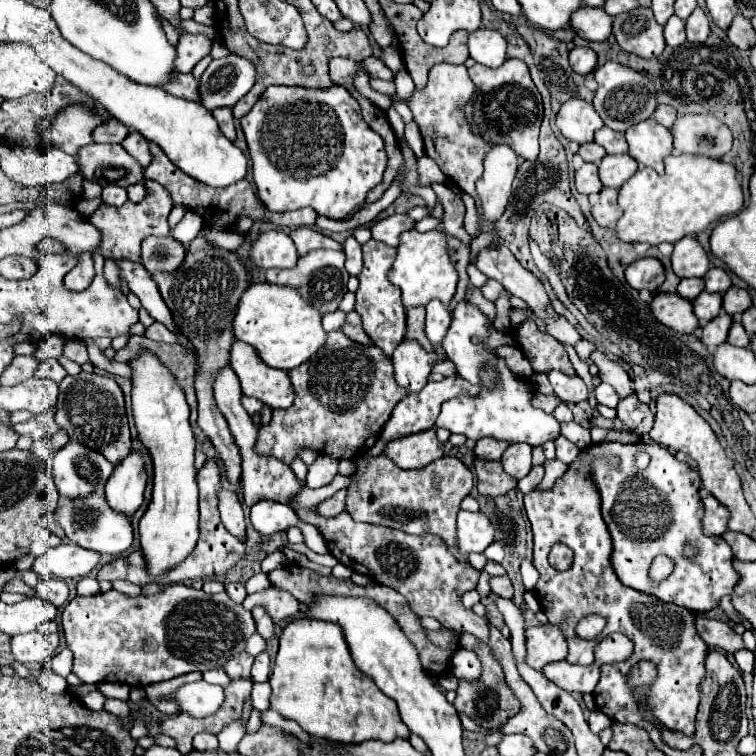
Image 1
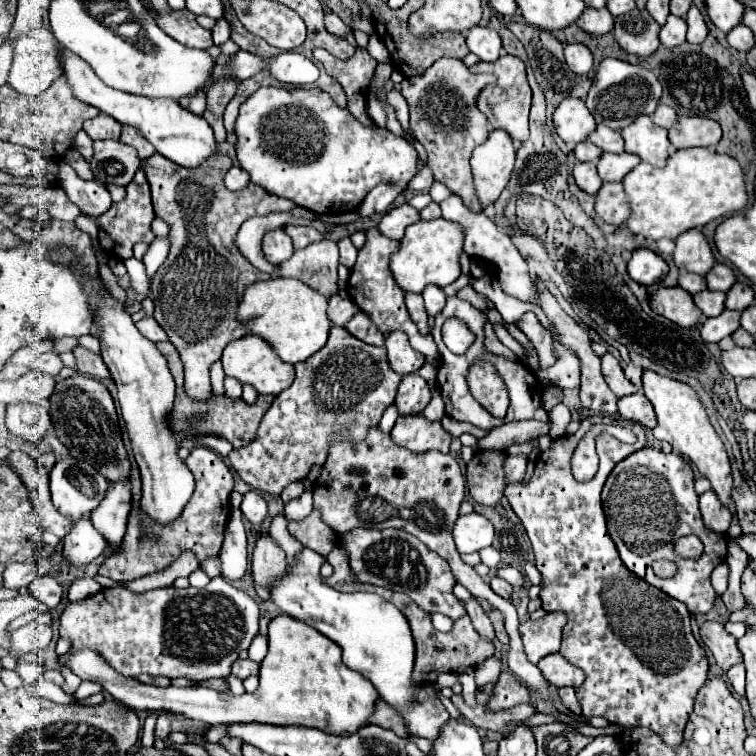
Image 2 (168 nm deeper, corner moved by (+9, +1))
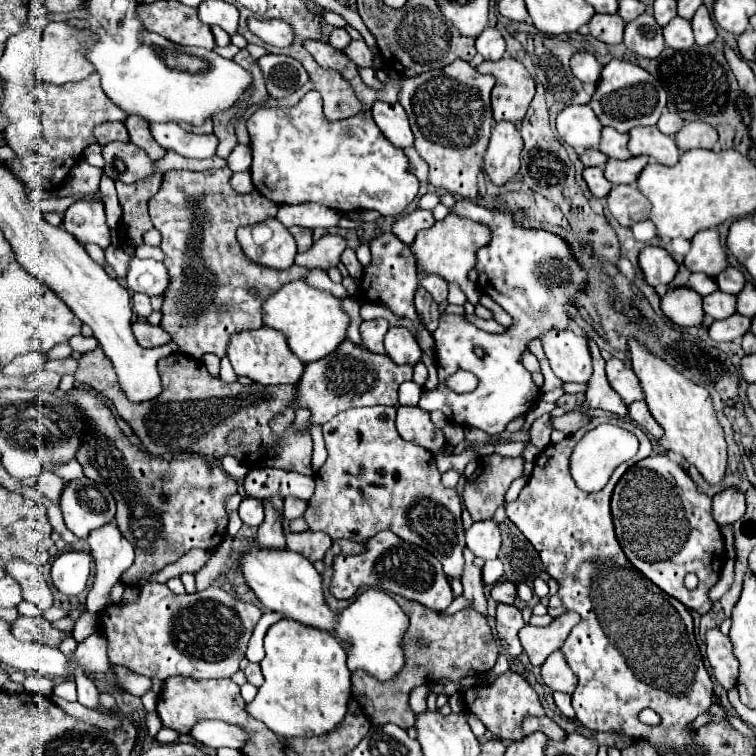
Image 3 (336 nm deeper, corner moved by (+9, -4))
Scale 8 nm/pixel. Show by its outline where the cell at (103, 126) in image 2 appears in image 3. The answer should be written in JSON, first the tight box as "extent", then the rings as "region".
{"extent":[95,123,129,145],"region":[[[103,123],[95,127],[95,137],[99,145],[107,145],[111,141],[129,141],[129,133],[123,123]]]}

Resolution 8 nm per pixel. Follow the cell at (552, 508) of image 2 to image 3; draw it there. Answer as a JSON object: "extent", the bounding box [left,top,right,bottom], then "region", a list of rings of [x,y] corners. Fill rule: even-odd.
{"extent":[507,417,713,751],"region":[[[599,417],[593,419],[587,427],[579,429],[575,435],[565,437],[561,443],[547,445],[535,459],[535,469],[521,489],[519,497],[509,503],[507,517],[517,525],[517,529],[531,541],[537,549],[547,573],[559,583],[559,591],[549,599],[549,615],[559,617],[565,611],[575,611],[581,615],[581,623],[569,633],[565,645],[561,647],[569,667],[579,677],[579,685],[573,693],[573,709],[575,717],[581,721],[583,727],[591,731],[609,731],[609,733],[623,733],[631,739],[643,739],[651,747],[665,747],[675,751],[691,751],[695,733],[689,729],[689,723],[695,721],[697,715],[705,713],[713,703],[713,683],[703,665],[703,657],[693,637],[693,619],[687,607],[677,599],[671,599],[667,593],[659,591],[649,579],[639,575],[635,567],[631,567],[629,559],[625,557],[613,527],[611,517],[611,493],[621,479],[621,475],[635,465],[637,461],[651,455],[651,441],[649,437],[637,427],[631,425],[629,419],[619,417]],[[601,421],[617,423],[619,427],[631,431],[639,440],[639,449],[631,461],[619,465],[615,475],[597,493],[581,491],[571,473],[569,473],[569,457],[573,453],[575,443]],[[641,709],[653,709],[659,713],[661,723],[655,727],[643,725],[639,721]]]}

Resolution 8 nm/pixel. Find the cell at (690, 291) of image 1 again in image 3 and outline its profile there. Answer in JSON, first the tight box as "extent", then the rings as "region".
{"extent":[689,273,719,297],"region":[[[693,273],[691,279],[689,279],[689,287],[695,289],[703,297],[711,295],[711,293],[715,293],[719,289],[719,285],[715,283],[715,279],[709,277],[709,275],[705,275],[705,273]]]}

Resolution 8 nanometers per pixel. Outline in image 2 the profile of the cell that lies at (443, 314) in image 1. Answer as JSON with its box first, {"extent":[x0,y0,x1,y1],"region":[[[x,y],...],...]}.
{"extent":[423,286,447,318],"region":[[[427,286],[427,290],[423,290],[423,298],[425,298],[425,310],[431,318],[435,318],[443,310],[447,300],[445,292],[437,286]]]}

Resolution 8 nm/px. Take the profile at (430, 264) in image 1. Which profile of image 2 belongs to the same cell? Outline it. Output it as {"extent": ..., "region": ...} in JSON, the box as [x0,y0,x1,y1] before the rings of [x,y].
{"extent":[389,218,463,294],"region":[[[443,218],[429,220],[429,222],[415,222],[407,226],[399,250],[391,256],[389,268],[403,292],[421,294],[429,284],[437,288],[445,288],[459,278],[461,250],[463,250],[463,228],[459,228],[459,224],[447,222]]]}

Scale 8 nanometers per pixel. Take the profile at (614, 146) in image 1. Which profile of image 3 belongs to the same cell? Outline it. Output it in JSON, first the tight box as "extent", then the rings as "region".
{"extent":[599,127,631,159],"region":[[[603,127],[603,137],[601,137],[601,145],[599,149],[607,155],[607,157],[615,157],[615,159],[629,159],[631,153],[627,149],[627,141],[629,135],[627,133],[619,133],[611,127]]]}

